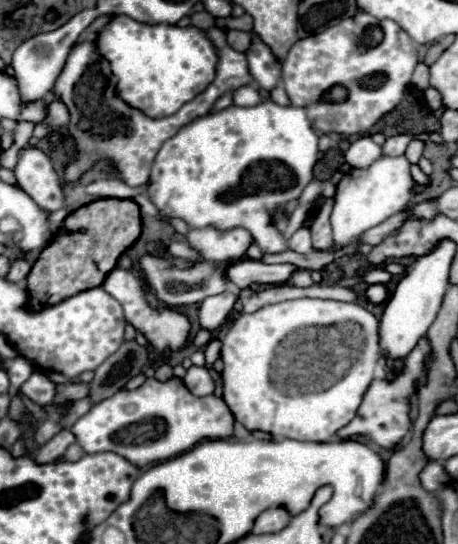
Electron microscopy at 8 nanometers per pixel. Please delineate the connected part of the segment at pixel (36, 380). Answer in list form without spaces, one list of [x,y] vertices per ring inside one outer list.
[[[34,372],[20,388],[20,392],[30,398],[32,402],[40,404],[40,406],[48,406],[52,404],[54,396],[56,396],[56,384],[42,372]]]

